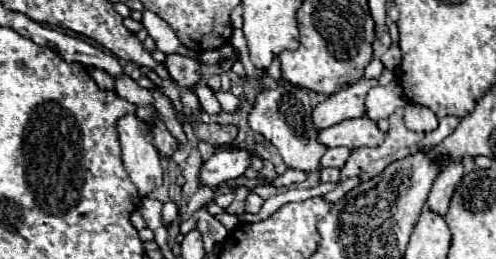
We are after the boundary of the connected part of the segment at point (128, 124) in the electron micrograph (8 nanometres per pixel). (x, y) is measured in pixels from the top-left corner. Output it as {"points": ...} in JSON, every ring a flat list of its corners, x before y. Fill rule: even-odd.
{"points":[[136,115,118,119,118,135,122,147,122,161,130,181,146,197,162,185,162,165,156,147,152,145,150,131]]}

